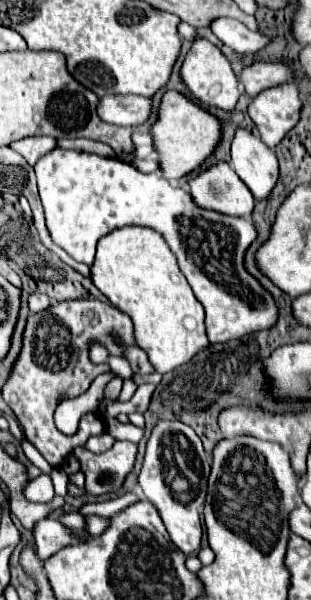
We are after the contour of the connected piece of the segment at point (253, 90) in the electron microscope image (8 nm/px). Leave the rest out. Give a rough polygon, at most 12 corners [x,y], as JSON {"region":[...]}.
{"region":[[255,62],[237,78],[247,96],[283,84],[291,70],[283,64]]}

